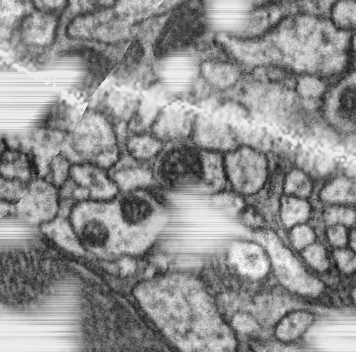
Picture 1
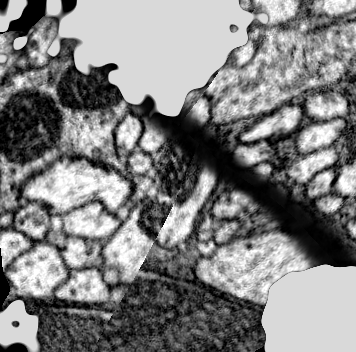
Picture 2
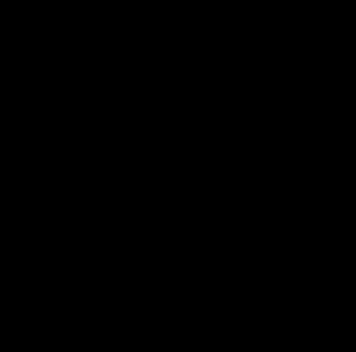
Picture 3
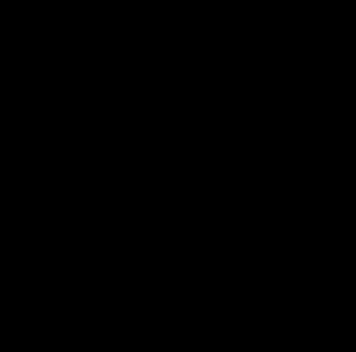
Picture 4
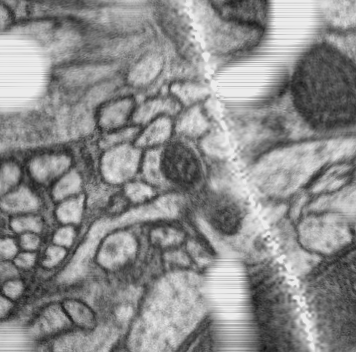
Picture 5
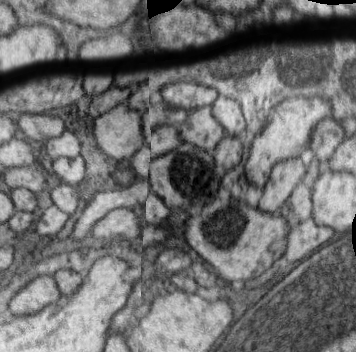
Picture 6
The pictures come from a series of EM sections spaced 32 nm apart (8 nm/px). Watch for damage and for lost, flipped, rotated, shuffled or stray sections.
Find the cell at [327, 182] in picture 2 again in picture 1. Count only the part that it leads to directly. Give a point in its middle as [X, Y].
[338, 236]

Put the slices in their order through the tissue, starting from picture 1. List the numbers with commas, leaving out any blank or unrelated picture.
1, 5, 6, 2

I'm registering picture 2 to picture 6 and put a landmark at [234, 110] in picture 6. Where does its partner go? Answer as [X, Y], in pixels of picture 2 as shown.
[122, 136]

